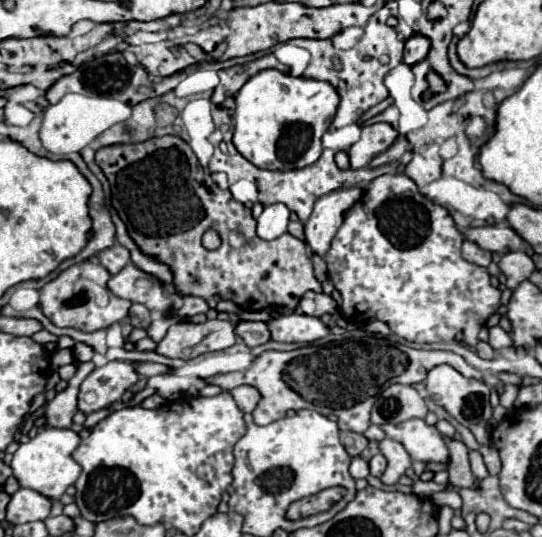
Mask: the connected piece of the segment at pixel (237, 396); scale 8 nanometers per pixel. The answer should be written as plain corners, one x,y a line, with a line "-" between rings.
241,385
241,387
235,387
233,391
229,391
231,397
235,399
237,407
243,411
243,413
251,413
255,407
257,407
257,401
261,399
259,391
251,385

